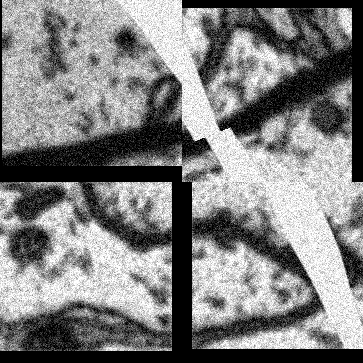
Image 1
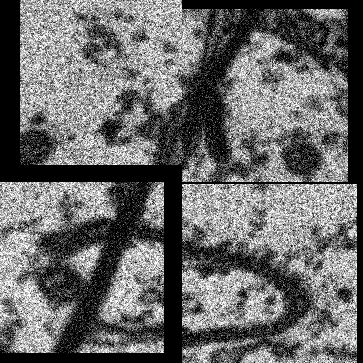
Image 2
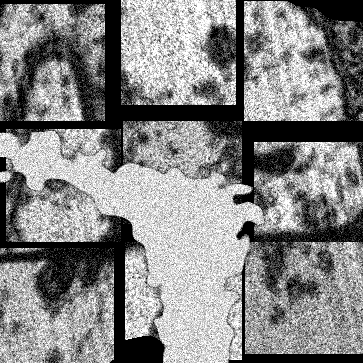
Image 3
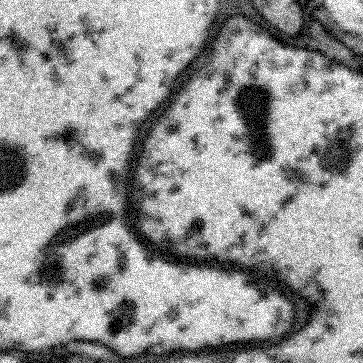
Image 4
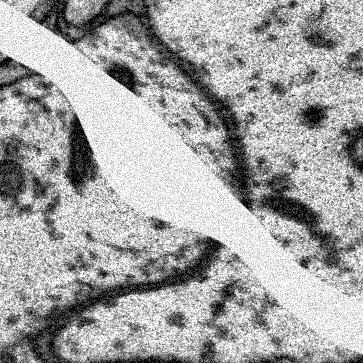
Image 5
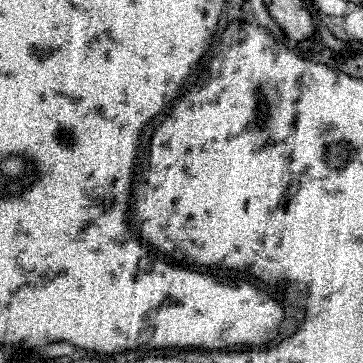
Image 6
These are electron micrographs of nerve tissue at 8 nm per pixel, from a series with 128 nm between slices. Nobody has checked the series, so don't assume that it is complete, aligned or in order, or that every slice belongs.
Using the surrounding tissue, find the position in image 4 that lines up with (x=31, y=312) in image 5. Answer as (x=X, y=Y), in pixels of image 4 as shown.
(x=309, y=283)

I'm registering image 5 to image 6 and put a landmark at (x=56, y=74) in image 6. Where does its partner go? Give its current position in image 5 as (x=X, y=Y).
(x=316, y=61)

